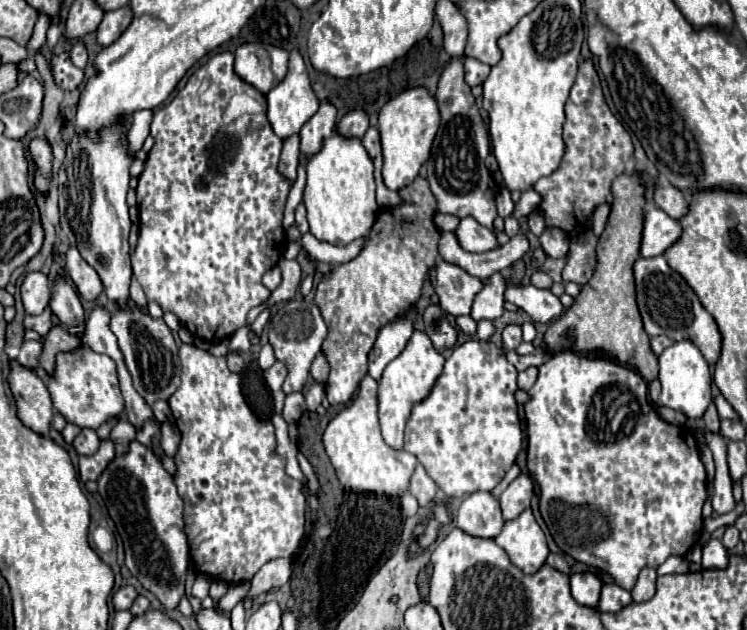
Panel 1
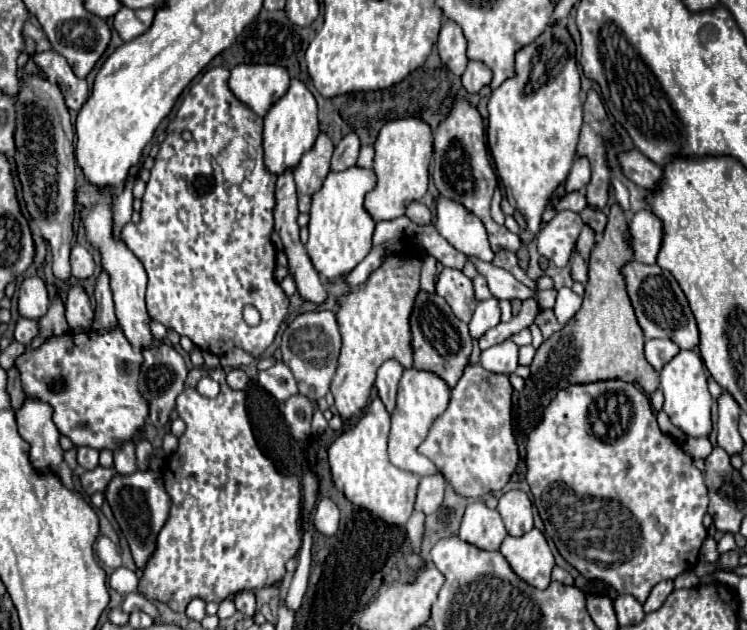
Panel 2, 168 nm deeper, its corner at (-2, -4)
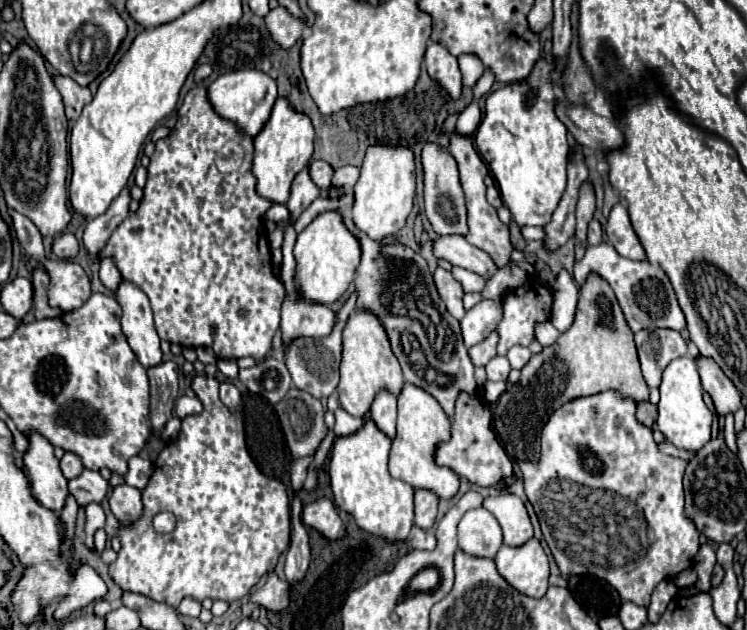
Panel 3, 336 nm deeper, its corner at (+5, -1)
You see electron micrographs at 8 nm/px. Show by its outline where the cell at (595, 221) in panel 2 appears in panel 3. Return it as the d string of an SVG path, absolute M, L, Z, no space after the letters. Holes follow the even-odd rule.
M596 219L590 221L590 229L588 229L588 243L590 245L600 245L602 243L602 227Z

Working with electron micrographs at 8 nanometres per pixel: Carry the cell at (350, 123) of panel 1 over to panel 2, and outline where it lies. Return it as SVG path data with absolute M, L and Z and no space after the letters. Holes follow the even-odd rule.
M349 132L343 136L343 140L335 146L333 160L331 160L331 170L345 170L357 162L359 154L359 136L355 132Z

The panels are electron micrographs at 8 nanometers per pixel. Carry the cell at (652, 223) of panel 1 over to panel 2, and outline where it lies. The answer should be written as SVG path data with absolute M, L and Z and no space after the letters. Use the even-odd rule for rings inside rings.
M649 209L639 210L629 224L633 258L643 264L655 264L663 242L663 222Z

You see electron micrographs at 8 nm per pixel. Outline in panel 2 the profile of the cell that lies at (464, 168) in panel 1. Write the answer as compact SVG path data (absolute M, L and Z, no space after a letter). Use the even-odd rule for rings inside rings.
M457 94L453 98L453 106L451 106L449 114L441 120L441 124L435 130L433 182L435 182L439 196L461 202L471 214L475 214L485 224L493 252L497 252L499 248L507 248L513 252L519 250L519 246L521 246L519 236L491 220L489 206L491 206L493 192L497 188L497 178L495 178L495 170L489 160L489 150L487 150L487 142L485 142L485 126L483 126L483 118L481 118L477 106L473 106L461 94Z

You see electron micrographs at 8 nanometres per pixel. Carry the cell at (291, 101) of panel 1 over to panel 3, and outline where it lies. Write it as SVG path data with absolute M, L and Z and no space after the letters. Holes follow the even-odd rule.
M276 99L272 115L264 129L254 139L252 173L256 177L256 191L272 203L286 203L294 177L310 163L314 151L314 127L304 113L292 111L286 99Z

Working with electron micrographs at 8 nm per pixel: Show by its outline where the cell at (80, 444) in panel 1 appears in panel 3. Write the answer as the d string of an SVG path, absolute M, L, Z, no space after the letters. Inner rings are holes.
M64 453L64 457L60 459L60 471L62 471L62 475L66 479L74 479L84 471L84 467L82 467L82 463L80 463L80 459L76 455Z

